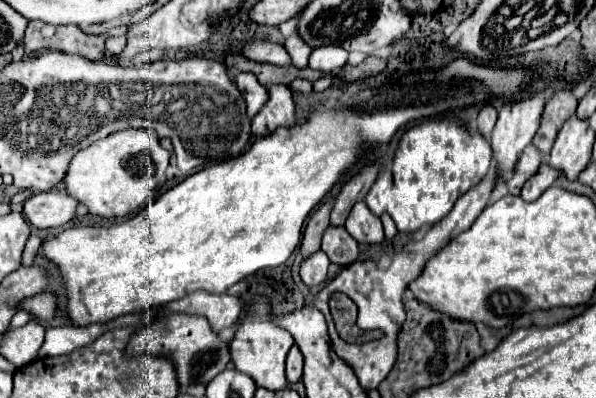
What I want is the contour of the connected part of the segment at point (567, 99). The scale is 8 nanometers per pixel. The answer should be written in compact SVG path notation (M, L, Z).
M571 90L555 92L555 96L545 104L545 110L541 114L541 126L533 138L533 144L539 148L543 156L549 154L557 132L561 130L565 120L575 114L575 108L577 108L577 100L571 94Z

